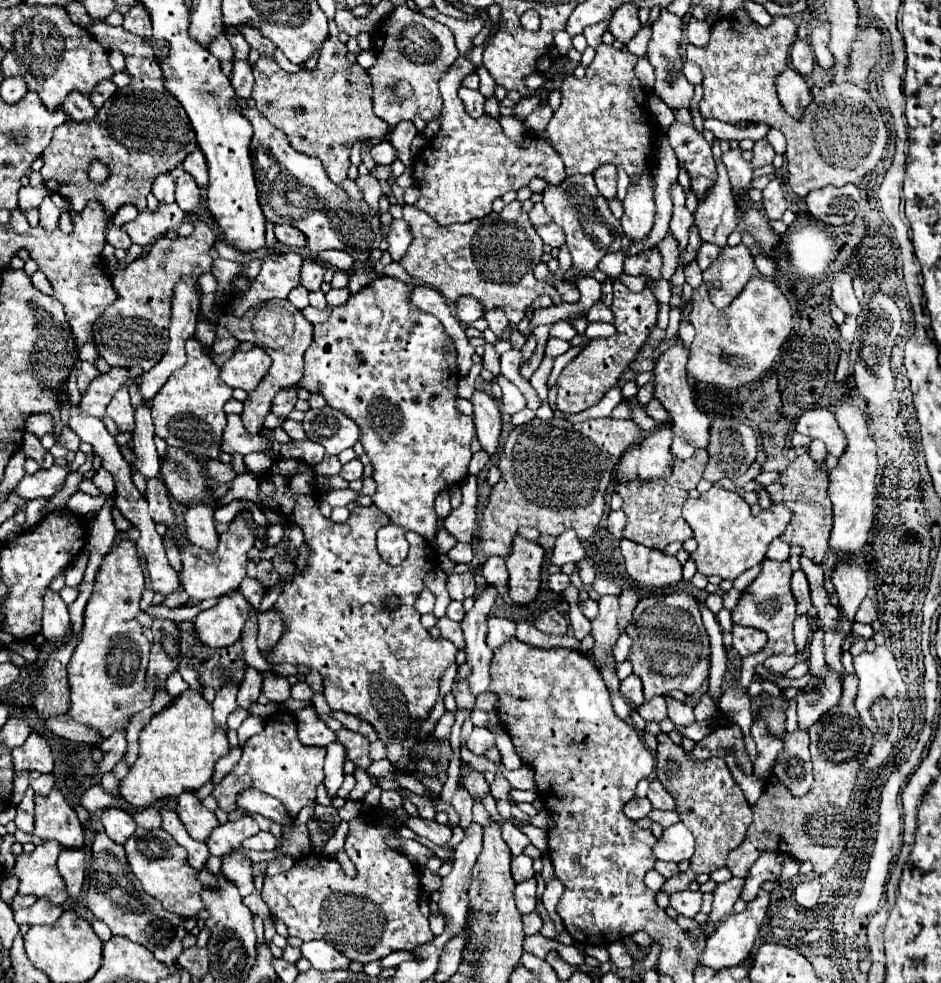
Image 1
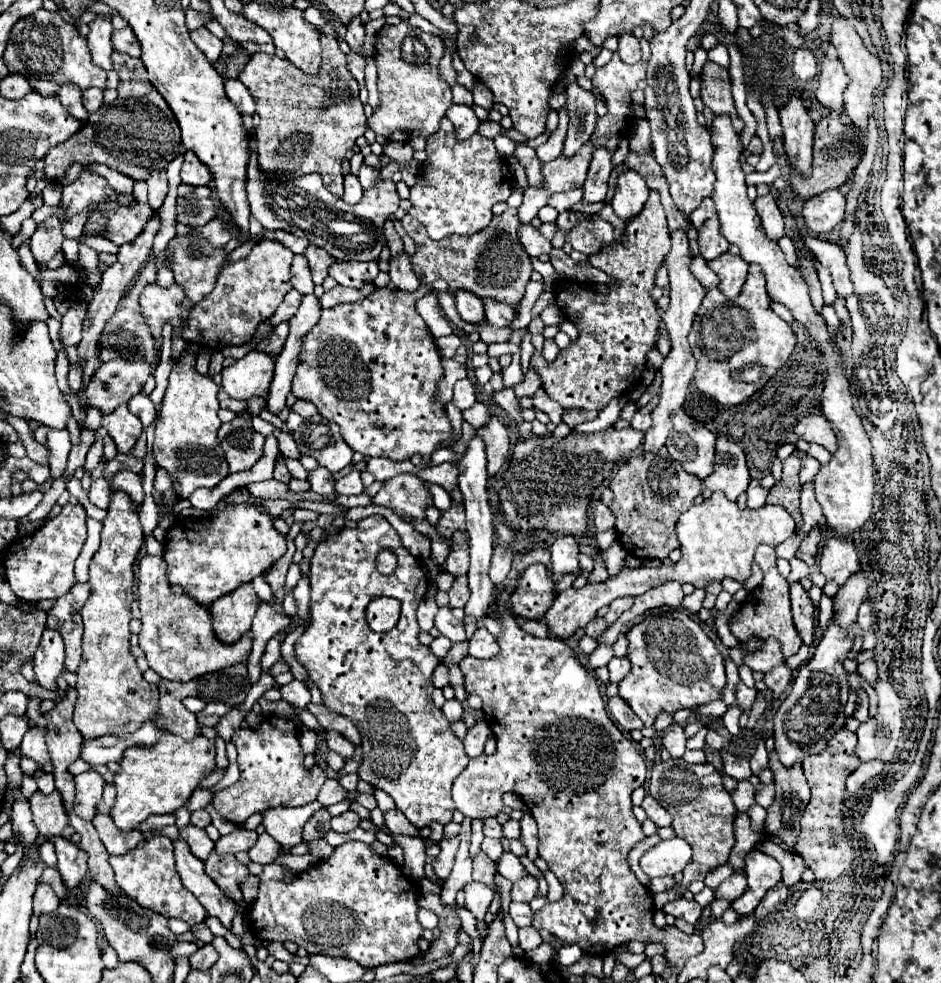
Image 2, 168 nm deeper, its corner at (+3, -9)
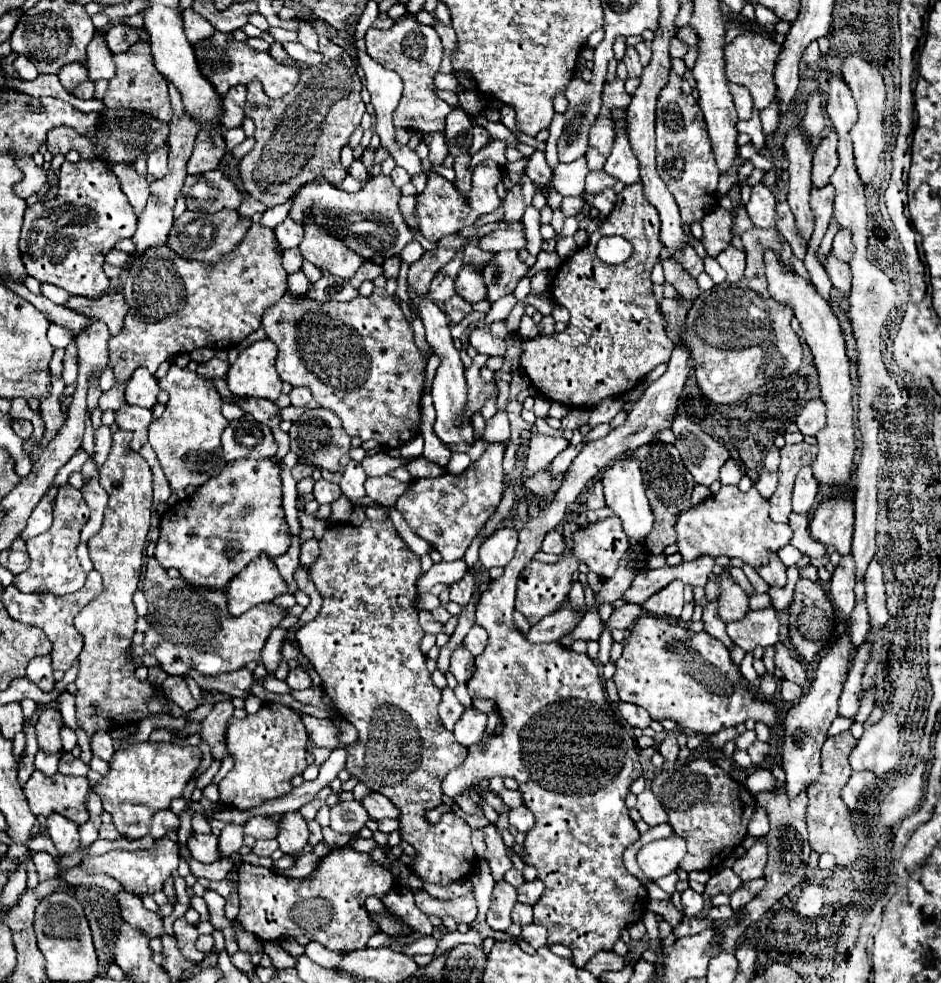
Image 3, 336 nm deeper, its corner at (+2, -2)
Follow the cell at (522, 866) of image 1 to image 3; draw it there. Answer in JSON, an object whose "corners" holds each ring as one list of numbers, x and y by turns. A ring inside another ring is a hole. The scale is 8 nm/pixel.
{"corners":[[540,879,532,881,532,883,524,883,520,889,518,889,518,901,524,903,524,905,536,905,540,895,544,891,544,883]]}

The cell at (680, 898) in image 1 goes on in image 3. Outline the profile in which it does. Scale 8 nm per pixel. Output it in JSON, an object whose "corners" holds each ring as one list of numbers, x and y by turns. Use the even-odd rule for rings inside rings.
{"corners":[[686,889,686,891,682,893,684,915,690,915,690,917,698,915,698,913,702,911,702,905,704,905,704,899,702,899,700,893,696,893,696,891,692,891,692,889]]}

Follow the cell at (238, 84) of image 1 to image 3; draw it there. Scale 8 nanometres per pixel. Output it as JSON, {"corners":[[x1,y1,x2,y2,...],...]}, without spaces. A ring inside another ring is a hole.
{"corners":[[236,85,232,87,222,99,222,127,232,129,240,127,244,121,244,101,246,101,246,87]]}

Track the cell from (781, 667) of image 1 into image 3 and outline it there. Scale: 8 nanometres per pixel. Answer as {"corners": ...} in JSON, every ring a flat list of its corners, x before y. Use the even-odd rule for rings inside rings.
{"corners":[[784,681,780,685,780,691,782,691,782,699,788,703,788,705,794,705,800,701,802,697,802,687,798,687,796,683,790,683,790,681]]}

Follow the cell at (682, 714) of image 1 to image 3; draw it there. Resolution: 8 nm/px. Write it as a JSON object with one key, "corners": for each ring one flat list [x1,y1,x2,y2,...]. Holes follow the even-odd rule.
{"corners":[[668,735,668,737,660,743,658,751,662,753,662,757,664,757,666,763,676,763,678,751,680,751,680,749,678,749,678,743,676,743,676,737,674,737,674,735]]}

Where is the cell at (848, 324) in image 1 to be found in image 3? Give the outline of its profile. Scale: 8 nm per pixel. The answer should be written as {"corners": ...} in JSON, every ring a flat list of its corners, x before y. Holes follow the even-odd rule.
{"corners":[[828,253,824,269,826,269,832,285,836,289,840,289,844,295,848,295,848,291,850,291,850,265,842,263,838,257,834,257,832,253]]}

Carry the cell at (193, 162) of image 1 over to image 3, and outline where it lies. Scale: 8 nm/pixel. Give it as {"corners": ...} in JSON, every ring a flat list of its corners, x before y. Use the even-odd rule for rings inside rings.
{"corners":[[218,127,200,129,194,141,194,153,188,161,188,175,202,175,218,167,226,153,226,143]]}

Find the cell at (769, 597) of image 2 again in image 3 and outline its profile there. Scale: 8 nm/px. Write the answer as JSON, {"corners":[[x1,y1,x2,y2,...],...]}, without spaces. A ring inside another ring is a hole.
{"corners":[[772,555,770,563,758,567,756,571,768,585,776,585,776,587,784,587,786,585,786,567,778,559,778,555]]}

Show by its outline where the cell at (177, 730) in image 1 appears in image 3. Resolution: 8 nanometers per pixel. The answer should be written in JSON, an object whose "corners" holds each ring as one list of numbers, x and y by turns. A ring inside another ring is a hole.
{"corners":[[138,743,116,751,110,759,110,773,94,783,94,791,102,799,102,807,112,815,118,833,126,839,140,839,150,833,152,815,168,809,172,799,180,797,192,773,202,761,198,747,176,747,172,743]]}

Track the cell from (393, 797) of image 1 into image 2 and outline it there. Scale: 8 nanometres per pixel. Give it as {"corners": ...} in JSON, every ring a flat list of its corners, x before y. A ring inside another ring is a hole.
{"corners":[[391,810,385,814,385,824,393,834,407,834,407,836,419,836,419,828,407,820,407,816,401,810]]}

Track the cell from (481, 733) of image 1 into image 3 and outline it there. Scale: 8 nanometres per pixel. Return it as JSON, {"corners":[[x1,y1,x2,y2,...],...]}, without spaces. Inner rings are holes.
{"corners":[[474,707,466,709,454,725,456,741,464,747,470,747,470,745,478,743,482,739,484,729,486,729,486,721,488,721,488,717,484,713,480,713,478,709,474,709]]}

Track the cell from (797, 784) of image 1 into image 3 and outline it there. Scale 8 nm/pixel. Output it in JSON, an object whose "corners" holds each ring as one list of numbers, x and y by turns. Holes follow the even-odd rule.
{"corners":[[780,789,778,793,758,793,758,795,756,795,756,803,766,809,768,819,770,819,770,833,766,835,766,839,768,839,768,843,770,843,770,845,768,845,770,857,768,857,768,863,766,863,766,869,764,869,766,887,758,893,758,897,754,897,754,901,752,901,750,905,746,905,746,907,743,908,744,910,736,912,743,914,740,925,736,923,735,918,724,922,708,921,708,919,699,920,698,917,684,916,682,922,673,930,676,939,694,936,707,927,720,925,720,927,724,929,722,947,724,947,726,951,734,951,736,945,738,945,740,935,744,933,744,929,754,924,754,921,758,921,758,919,760,919,776,901,780,901,792,887,796,887,796,885,802,883,804,873,806,873,806,865,808,865,808,857,810,857,810,851,812,851,812,849,810,849,810,843,808,843,808,831,806,831,806,805,808,805,806,793,800,793,796,799,788,799,786,793,784,793,784,789]]}

